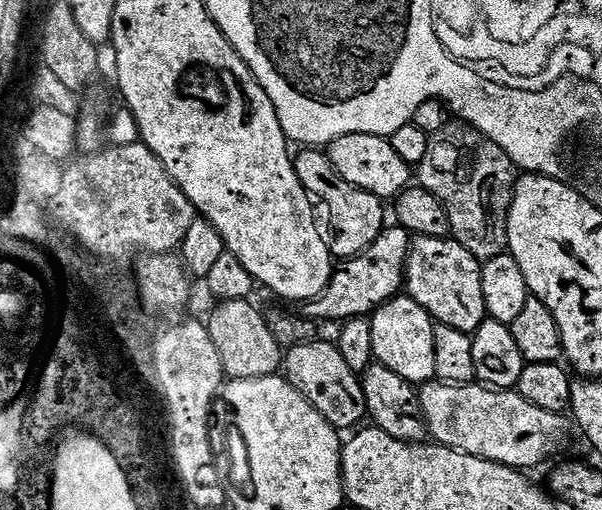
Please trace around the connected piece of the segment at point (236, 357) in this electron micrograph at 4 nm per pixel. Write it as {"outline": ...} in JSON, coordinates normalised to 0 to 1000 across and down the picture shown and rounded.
{"outline":[[[417,586],[369,588],[342,622],[349,663],[355,663],[374,724],[387,739],[452,737],[468,714],[468,678],[449,647],[445,620],[432,614],[419,594]]]}

